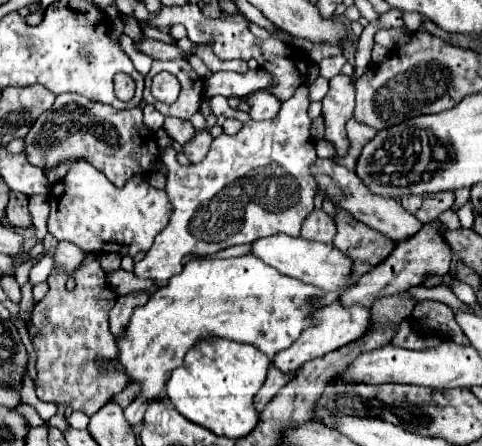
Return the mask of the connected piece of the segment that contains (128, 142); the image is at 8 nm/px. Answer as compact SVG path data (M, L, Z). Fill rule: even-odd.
M74 92L56 96L56 102L46 110L26 134L26 154L32 164L40 168L56 166L64 158L84 158L104 172L116 186L122 186L130 176L152 172L158 162L158 142L154 132L150 132L142 122L142 108L116 110L108 104L92 102L86 96ZM148 136L148 148L146 148Z

